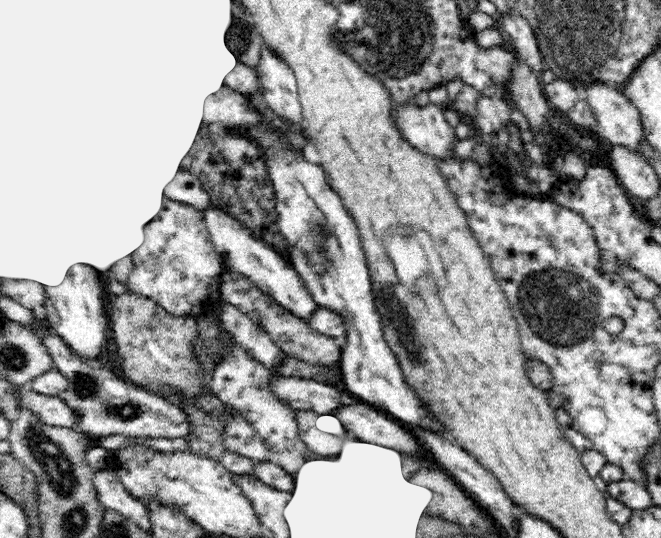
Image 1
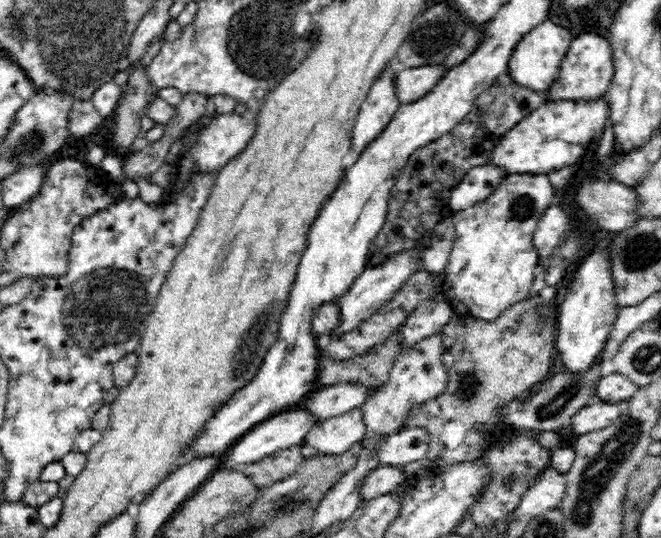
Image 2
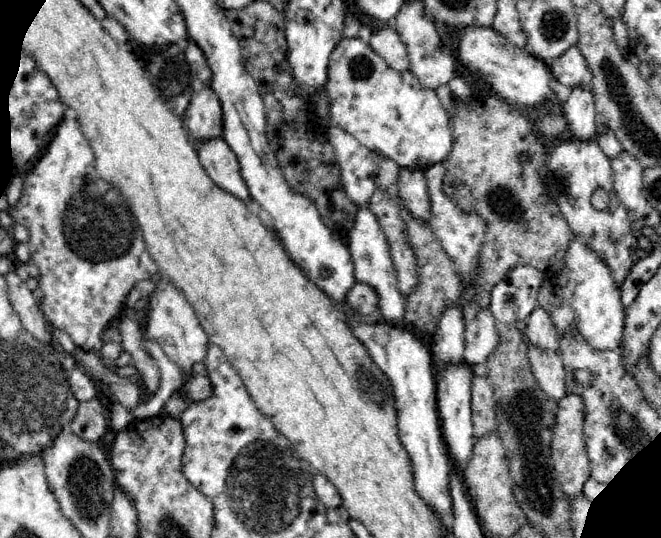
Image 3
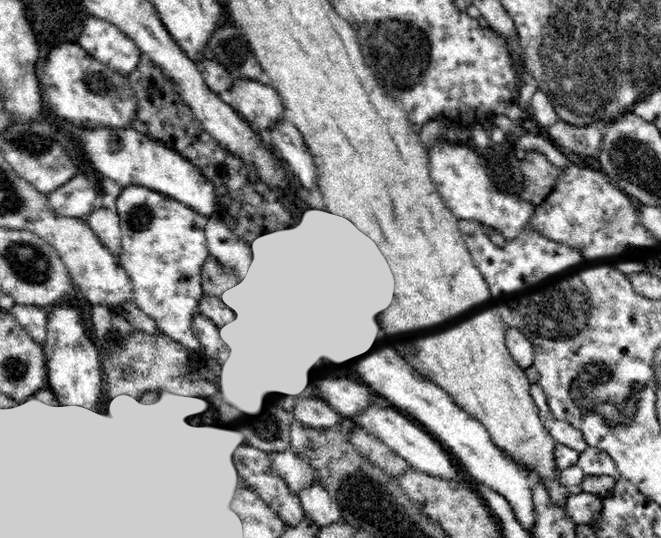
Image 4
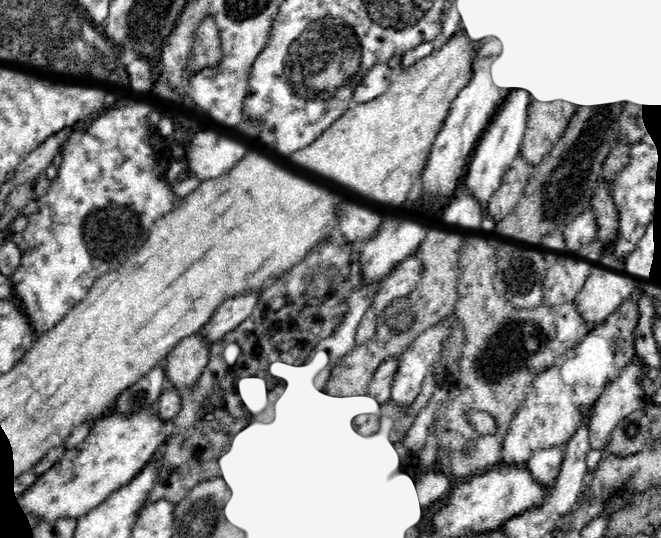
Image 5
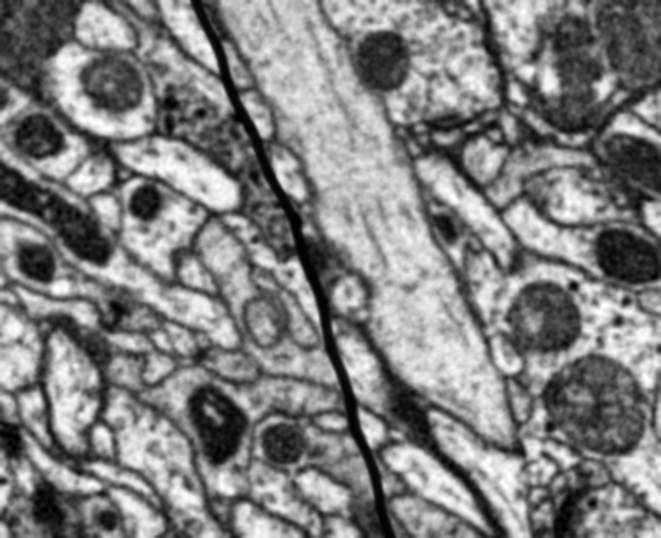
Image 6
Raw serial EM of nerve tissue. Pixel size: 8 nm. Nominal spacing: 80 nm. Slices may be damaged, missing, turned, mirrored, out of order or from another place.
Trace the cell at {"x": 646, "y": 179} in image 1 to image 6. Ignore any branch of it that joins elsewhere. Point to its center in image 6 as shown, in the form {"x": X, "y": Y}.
{"x": 659, "y": 217}

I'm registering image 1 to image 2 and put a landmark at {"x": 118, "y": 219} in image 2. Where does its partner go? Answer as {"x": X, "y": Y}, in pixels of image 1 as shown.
{"x": 542, "y": 219}

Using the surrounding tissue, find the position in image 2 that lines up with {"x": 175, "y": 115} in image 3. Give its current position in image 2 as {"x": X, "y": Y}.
{"x": 398, "y": 62}

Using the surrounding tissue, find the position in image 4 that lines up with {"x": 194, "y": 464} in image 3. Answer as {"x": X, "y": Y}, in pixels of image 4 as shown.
{"x": 574, "y": 253}

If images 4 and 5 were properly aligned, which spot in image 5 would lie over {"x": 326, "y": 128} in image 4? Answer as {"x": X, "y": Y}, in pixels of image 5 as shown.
{"x": 189, "y": 295}

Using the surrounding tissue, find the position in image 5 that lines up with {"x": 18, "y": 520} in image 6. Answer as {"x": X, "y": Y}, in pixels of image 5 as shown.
{"x": 645, "y": 523}

